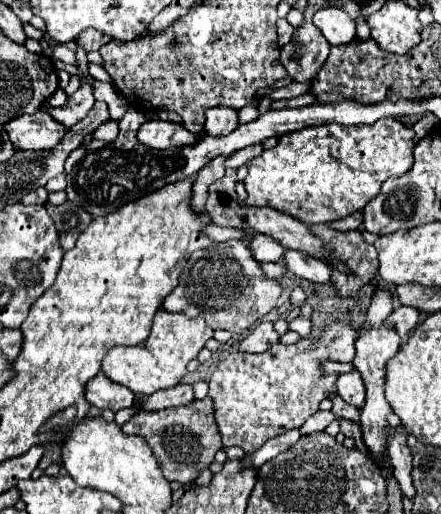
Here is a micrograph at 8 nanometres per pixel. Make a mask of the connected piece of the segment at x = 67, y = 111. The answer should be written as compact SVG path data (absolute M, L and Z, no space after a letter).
M81 84L79 90L69 96L67 104L63 108L53 108L51 116L57 118L57 122L61 122L63 126L73 126L77 124L81 118L87 116L87 112L93 108L95 98L93 98L93 86L91 84Z

